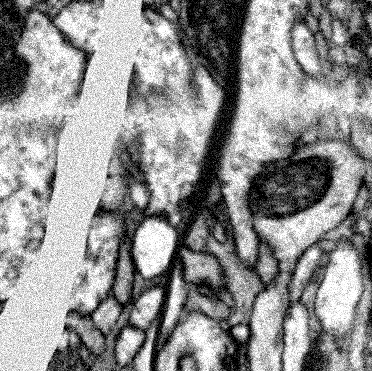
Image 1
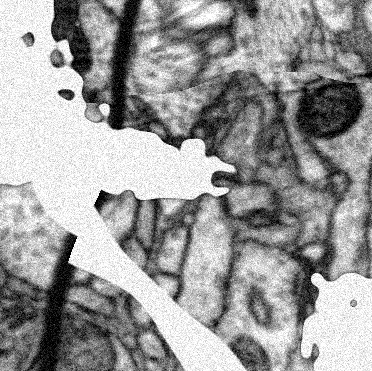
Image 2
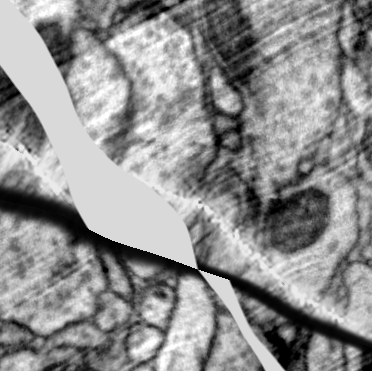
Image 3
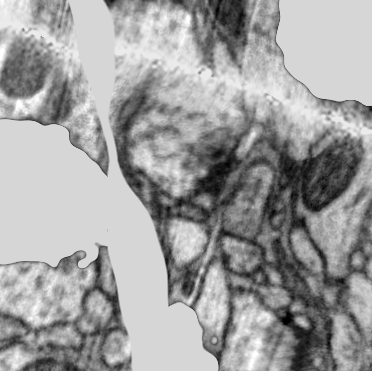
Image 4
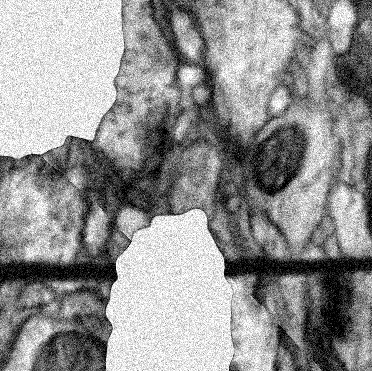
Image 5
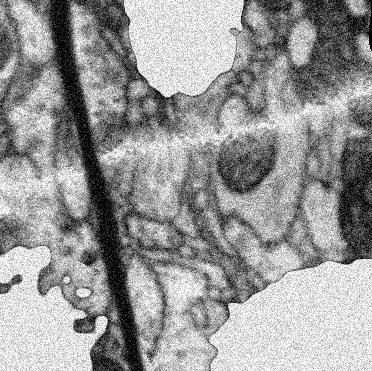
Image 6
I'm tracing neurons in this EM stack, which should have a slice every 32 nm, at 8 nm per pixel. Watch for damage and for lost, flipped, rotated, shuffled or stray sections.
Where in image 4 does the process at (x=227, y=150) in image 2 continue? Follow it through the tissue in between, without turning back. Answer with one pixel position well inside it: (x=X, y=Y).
(x=245, y=213)

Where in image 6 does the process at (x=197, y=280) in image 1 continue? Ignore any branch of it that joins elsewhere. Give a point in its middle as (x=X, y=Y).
(x=153, y=234)

